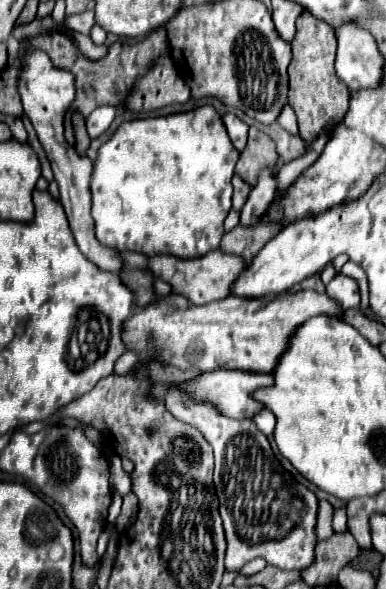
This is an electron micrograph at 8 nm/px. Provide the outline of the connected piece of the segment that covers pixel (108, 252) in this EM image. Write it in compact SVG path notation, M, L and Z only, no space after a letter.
M30 50L24 60L24 70L20 74L20 96L24 104L24 114L30 118L42 148L52 164L54 180L60 186L60 204L64 206L66 218L70 222L70 230L80 252L92 260L102 272L120 274L124 260L112 248L104 248L92 232L92 216L90 216L90 176L92 176L92 162L86 156L80 156L74 146L68 146L64 140L64 114L74 100L74 76L68 70L60 70L52 66L48 56L40 50Z

